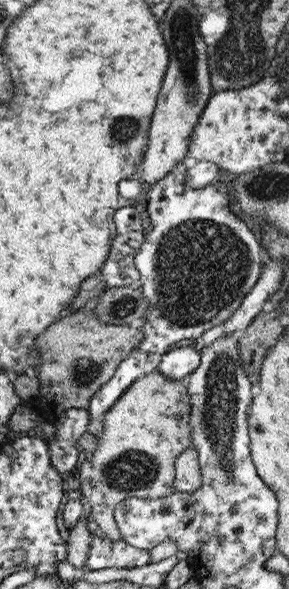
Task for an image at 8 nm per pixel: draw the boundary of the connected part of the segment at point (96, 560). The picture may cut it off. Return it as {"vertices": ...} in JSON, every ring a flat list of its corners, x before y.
{"vertices":[[91,534,92,543,89,557,86,558,85,569,96,571,106,567,132,569,151,563,149,550,138,549,128,545,124,540,114,541,104,535]]}

